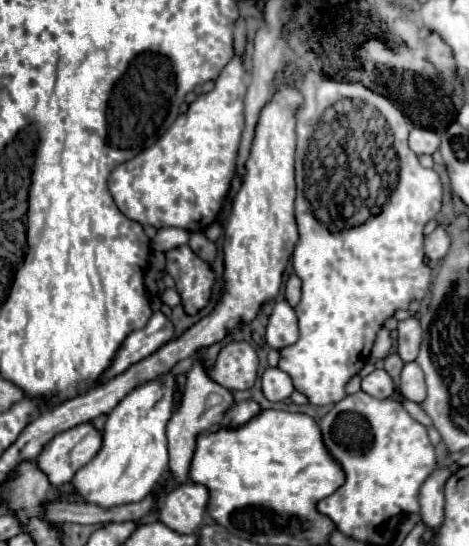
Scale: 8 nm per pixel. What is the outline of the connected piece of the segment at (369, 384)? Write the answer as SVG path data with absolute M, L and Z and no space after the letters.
M376 369L362 379L362 391L376 399L388 399L394 391L394 383L384 369Z

